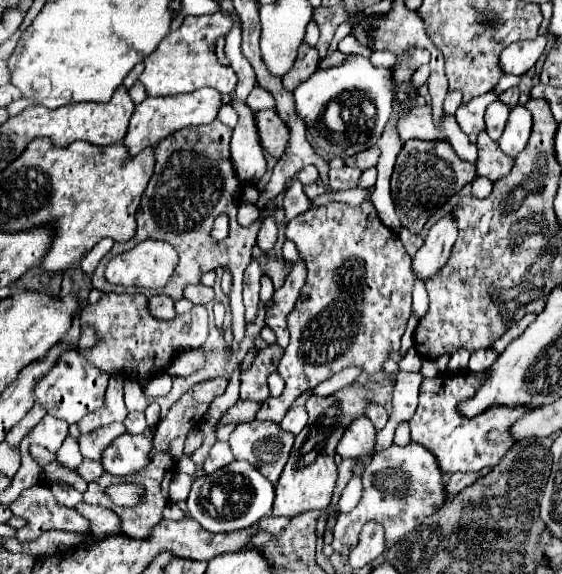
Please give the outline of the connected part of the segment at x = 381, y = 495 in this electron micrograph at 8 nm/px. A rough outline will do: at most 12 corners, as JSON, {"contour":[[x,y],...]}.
{"contour":[[415,441],[371,457],[363,497],[333,529],[349,557],[365,523],[385,547],[447,499],[437,457]]}

